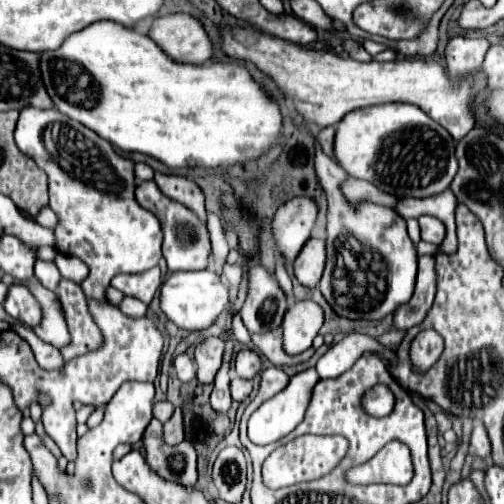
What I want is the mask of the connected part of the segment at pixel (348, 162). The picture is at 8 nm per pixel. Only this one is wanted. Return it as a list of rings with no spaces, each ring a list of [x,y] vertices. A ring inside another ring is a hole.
[[[384,103],[348,113],[338,123],[334,153],[340,167],[394,197],[430,197],[446,191],[458,171],[452,135],[412,103]]]

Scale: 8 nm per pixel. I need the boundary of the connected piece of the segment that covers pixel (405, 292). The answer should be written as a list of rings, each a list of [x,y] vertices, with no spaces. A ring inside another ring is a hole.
[[[316,139],[316,173],[320,177],[320,183],[326,191],[328,197],[328,239],[326,239],[326,251],[328,251],[328,261],[326,261],[326,269],[320,281],[320,291],[326,297],[326,301],[330,303],[330,307],[340,315],[340,317],[348,317],[348,319],[384,319],[386,315],[394,313],[400,305],[408,303],[414,291],[414,281],[416,281],[416,247],[410,241],[408,233],[406,233],[406,221],[390,207],[382,207],[370,201],[362,201],[356,209],[348,207],[348,201],[344,199],[344,195],[340,193],[340,183],[346,179],[346,173],[322,151],[320,141]],[[348,237],[354,237],[360,245],[362,251],[372,251],[370,259],[358,259],[358,253],[348,251]]]

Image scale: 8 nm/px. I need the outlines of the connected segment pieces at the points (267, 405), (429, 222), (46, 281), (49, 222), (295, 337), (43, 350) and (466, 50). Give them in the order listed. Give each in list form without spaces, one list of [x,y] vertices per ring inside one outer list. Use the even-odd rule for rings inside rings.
[[[306,369],[302,373],[296,373],[288,387],[282,389],[278,395],[274,395],[272,399],[264,401],[248,419],[248,437],[256,443],[256,445],[268,445],[274,443],[282,437],[286,437],[302,419],[304,419],[304,411],[308,407],[310,401],[310,393],[312,393],[312,385],[316,385],[318,381],[318,373],[314,369]]]
[[[422,215],[418,221],[420,221],[422,241],[440,245],[442,239],[444,239],[444,225],[436,217],[430,217],[430,215]]]
[[[38,259],[36,265],[34,265],[34,273],[36,273],[36,277],[40,279],[42,285],[56,291],[56,285],[60,281],[60,271],[58,271],[58,267],[54,263],[46,263],[46,261]]]
[[[44,207],[44,209],[38,213],[36,223],[42,225],[42,227],[50,227],[50,229],[54,229],[56,223],[58,223],[58,215],[56,215],[50,207]]]
[[[298,301],[288,307],[282,323],[282,341],[288,355],[300,355],[312,347],[324,323],[324,313],[314,301]]]
[[[14,323],[12,329],[14,329],[22,339],[28,341],[28,345],[32,347],[32,351],[34,351],[36,361],[38,361],[40,367],[44,367],[44,369],[56,369],[56,367],[62,367],[64,359],[60,359],[60,355],[58,355],[60,351],[58,351],[54,345],[42,341],[42,339],[40,339],[38,335],[34,335],[34,331],[28,329],[26,325]]]
[[[458,35],[448,41],[448,69],[450,73],[472,73],[472,69],[478,69],[484,61],[484,55],[490,47],[490,41],[486,37],[466,37]]]

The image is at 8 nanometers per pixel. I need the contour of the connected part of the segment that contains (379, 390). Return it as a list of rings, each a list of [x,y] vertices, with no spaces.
[[[377,384],[362,397],[362,407],[372,417],[384,417],[393,410],[395,397],[391,390],[382,384]]]

